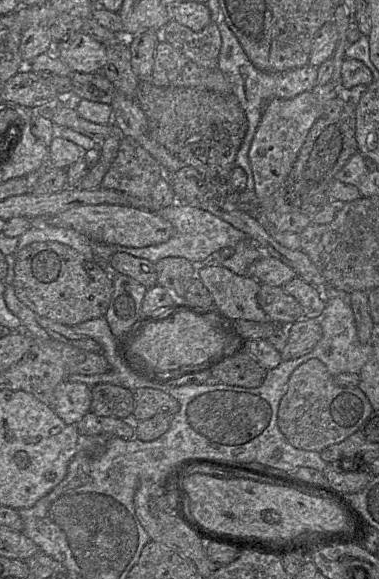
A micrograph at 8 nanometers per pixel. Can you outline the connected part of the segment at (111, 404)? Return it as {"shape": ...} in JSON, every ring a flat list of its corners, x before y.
{"shape":[[109,383,91,387,90,412,96,416,125,419,133,410,133,391]]}

